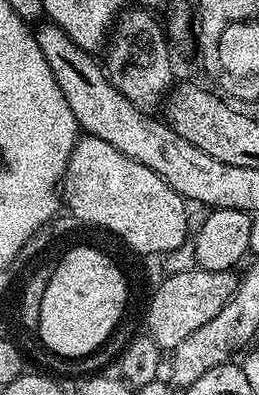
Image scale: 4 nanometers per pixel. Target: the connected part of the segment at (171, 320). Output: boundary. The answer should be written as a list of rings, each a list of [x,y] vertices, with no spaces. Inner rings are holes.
[[[195,266],[182,273],[174,273],[162,282],[163,288],[155,295],[156,302],[152,305],[152,332],[162,344],[171,344],[173,348],[178,342],[186,342],[194,330],[206,326],[231,296],[236,295],[237,277],[232,272],[207,272],[202,267]]]

